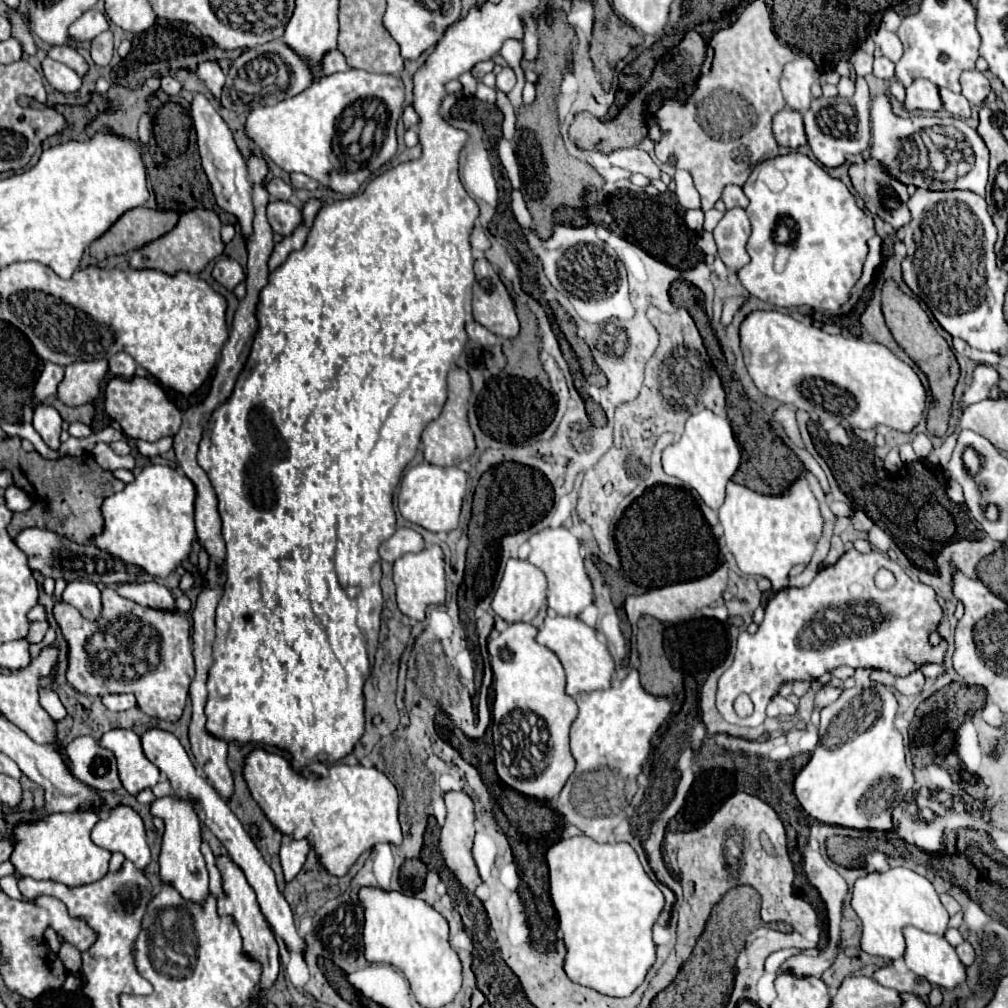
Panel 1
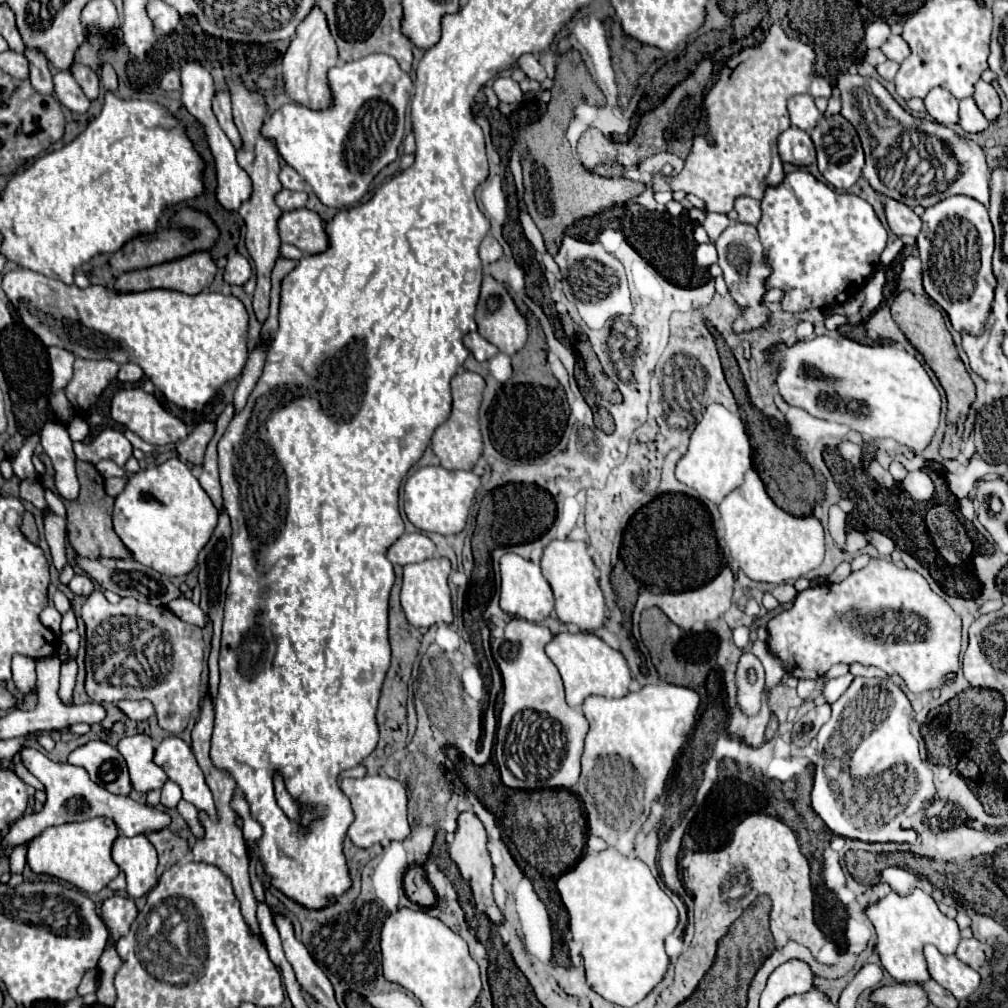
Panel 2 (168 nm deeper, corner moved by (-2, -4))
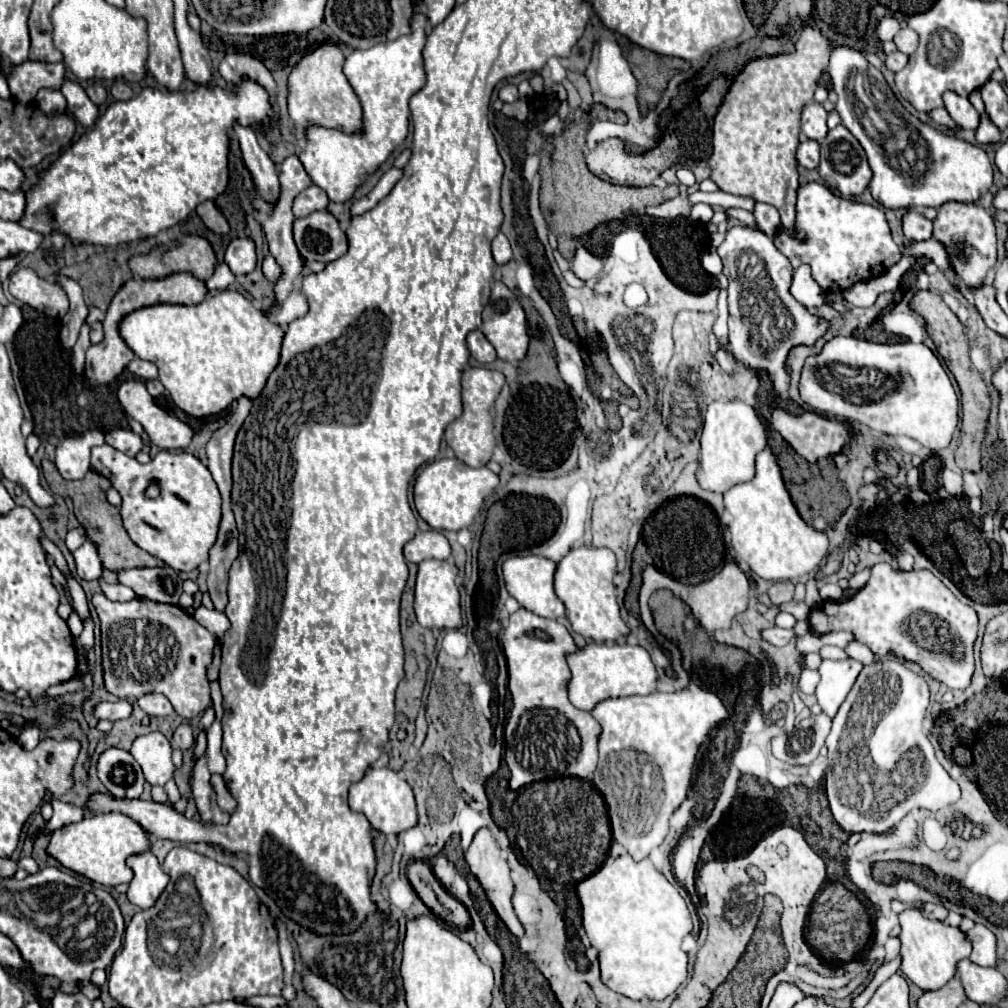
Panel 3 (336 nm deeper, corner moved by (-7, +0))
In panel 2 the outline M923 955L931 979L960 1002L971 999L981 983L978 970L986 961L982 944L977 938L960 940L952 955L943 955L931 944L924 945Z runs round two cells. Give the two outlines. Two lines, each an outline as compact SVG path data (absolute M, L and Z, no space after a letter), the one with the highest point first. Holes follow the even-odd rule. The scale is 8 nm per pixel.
M974 937L960 940L954 955L956 955L960 961L963 961L963 963L975 970L979 970L986 961L982 944Z
M931 944L924 945L923 955L931 979L960 1002L971 999L981 983L978 970L969 967L954 954L943 955Z

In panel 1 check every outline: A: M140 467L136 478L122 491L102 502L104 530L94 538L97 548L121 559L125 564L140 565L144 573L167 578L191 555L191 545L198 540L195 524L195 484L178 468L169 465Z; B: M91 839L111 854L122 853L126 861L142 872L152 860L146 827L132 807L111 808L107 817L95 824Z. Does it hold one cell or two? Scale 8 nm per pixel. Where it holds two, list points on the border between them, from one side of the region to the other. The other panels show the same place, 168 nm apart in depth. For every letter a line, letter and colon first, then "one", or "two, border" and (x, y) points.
A: one
B: one

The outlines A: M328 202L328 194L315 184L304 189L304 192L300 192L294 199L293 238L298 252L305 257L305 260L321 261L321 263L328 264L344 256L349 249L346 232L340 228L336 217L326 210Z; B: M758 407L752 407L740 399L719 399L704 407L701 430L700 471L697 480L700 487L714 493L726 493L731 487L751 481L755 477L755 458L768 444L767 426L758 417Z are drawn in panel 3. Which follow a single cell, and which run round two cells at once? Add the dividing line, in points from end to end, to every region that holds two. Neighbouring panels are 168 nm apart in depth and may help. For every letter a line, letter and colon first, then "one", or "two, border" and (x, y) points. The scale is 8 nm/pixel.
A: two, border (325, 210), (315, 210), (306, 216), (295, 218)
B: one

